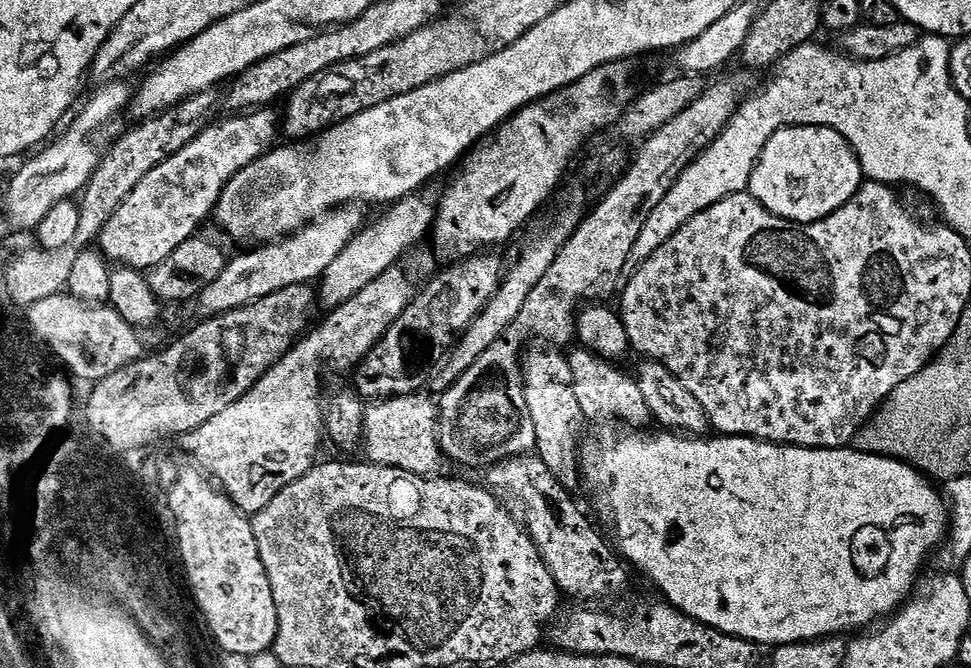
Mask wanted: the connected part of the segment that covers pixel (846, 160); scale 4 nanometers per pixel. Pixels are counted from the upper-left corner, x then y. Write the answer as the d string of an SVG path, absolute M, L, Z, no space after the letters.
M814 125L782 127L764 142L764 148L751 170L747 191L767 212L781 216L783 220L793 220L796 224L809 224L842 207L859 190L864 179L865 174L852 147L833 128Z

